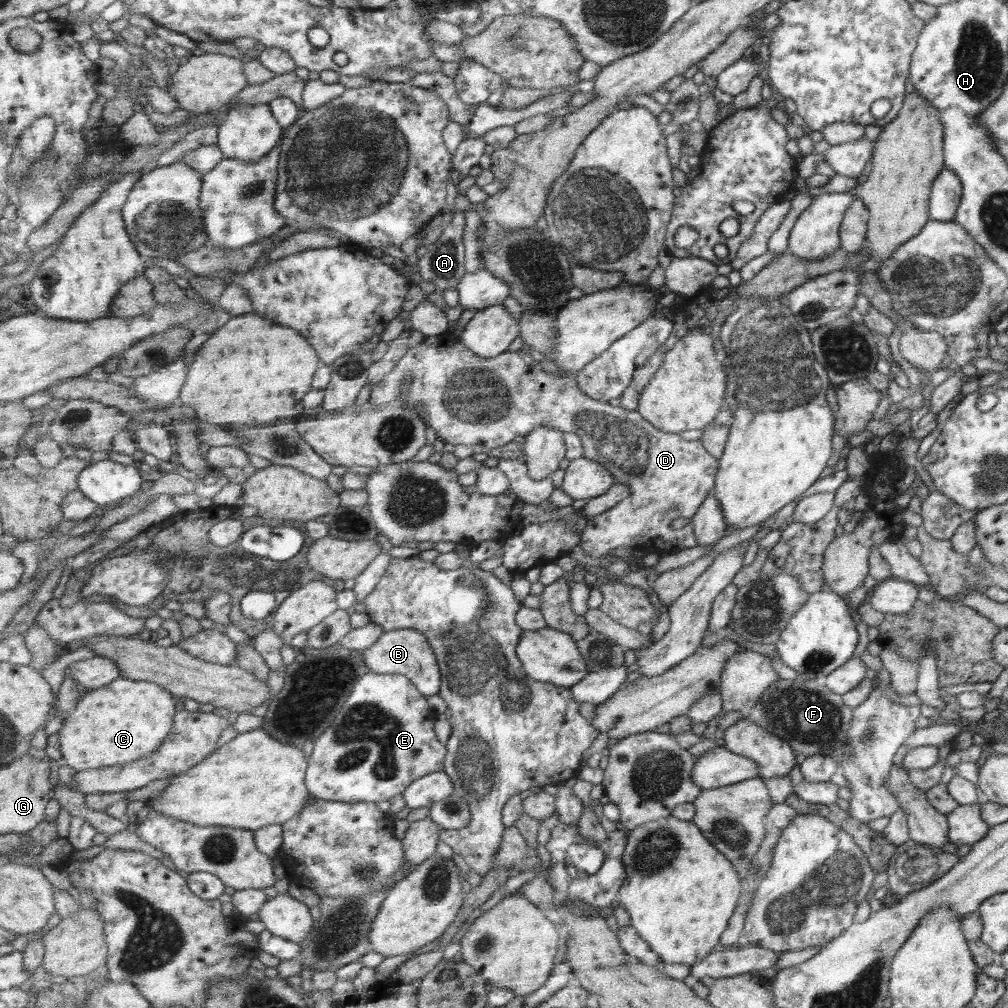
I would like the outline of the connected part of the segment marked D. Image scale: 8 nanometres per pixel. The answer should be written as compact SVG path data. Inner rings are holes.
M452 335L427 337L420 344L410 347L392 372L373 388L370 401L377 406L383 406L399 399L408 404L406 407L417 412L425 410L427 423L444 442L464 444L475 453L491 452L497 446L505 446L509 442L525 438L541 426L578 434L583 441L584 457L605 465L616 477L616 482L622 482L632 492L619 504L587 522L579 545L589 556L617 557L610 556L609 552L623 546L633 551L654 552L662 558L664 555L700 544L694 533L693 522L675 530L673 520L695 518L701 503L708 498L709 491L714 487L719 460L704 447L700 439L684 440L679 434L655 428L638 410L630 411L621 405L612 405L590 397L581 390L575 376L565 378L545 372L539 356L535 353L507 351L495 358L482 357L465 346L460 338ZM407 377L413 377L413 380L409 386L409 394L404 397L403 385Z

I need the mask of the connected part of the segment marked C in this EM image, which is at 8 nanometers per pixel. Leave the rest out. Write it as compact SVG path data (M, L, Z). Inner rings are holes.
M121 677L107 687L85 691L85 698L81 704L77 704L77 710L72 712L69 718L63 720L62 729L58 732L60 738L60 752L62 762L75 771L87 771L97 768L113 767L125 762L135 762L143 756L149 756L151 752L160 750L159 746L173 730L173 720L178 713L175 708L177 698L167 688L155 684L149 680L131 680Z

